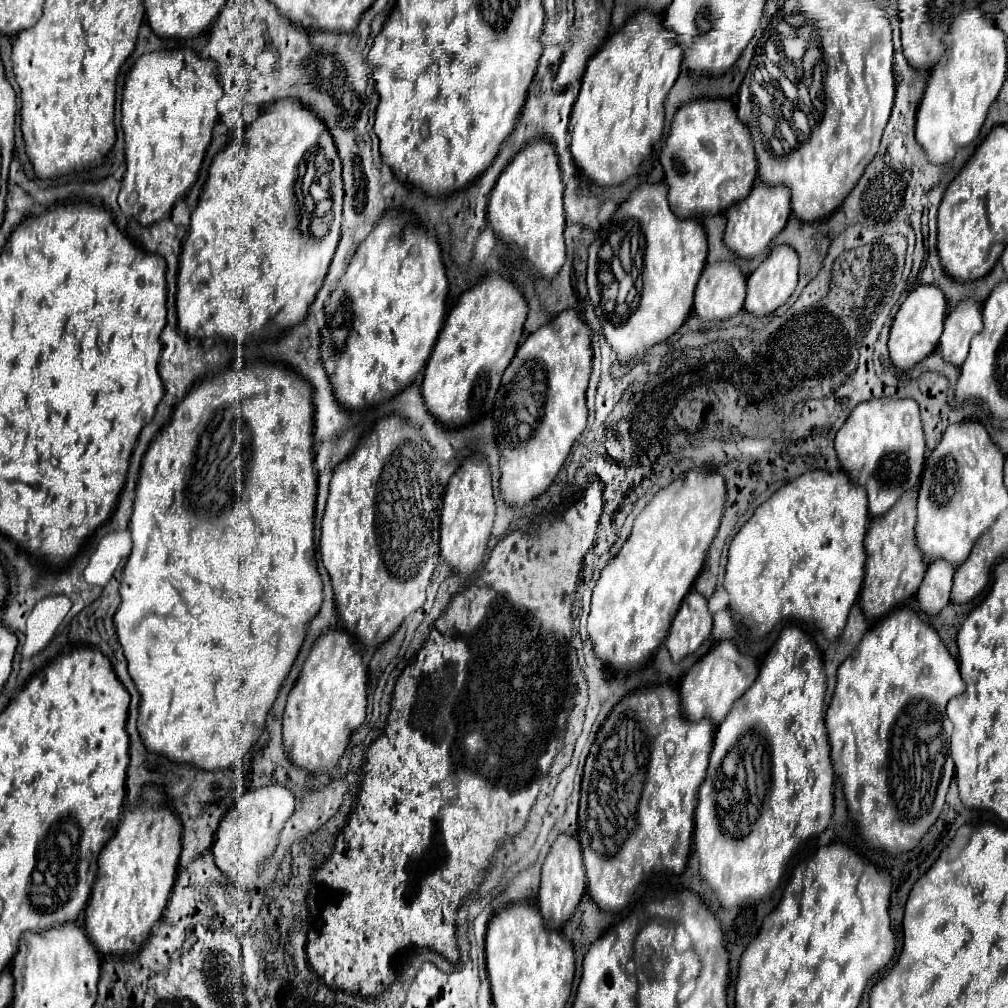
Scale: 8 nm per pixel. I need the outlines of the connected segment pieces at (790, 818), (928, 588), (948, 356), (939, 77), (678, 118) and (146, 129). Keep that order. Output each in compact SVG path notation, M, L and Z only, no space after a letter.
M785 628L779 640L769 650L751 690L735 704L731 714L717 726L715 742L711 750L711 762L707 768L707 778L699 788L699 802L695 810L695 852L699 856L699 876L711 886L711 890L715 892L723 908L733 908L747 900L769 898L773 890L779 886L785 866L789 864L793 852L805 840L821 834L829 826L829 820L833 814L833 768L831 768L831 758L829 758L831 752L829 752L829 742L827 742L827 732L825 732L825 718L823 718L825 702L823 700L825 700L825 672L823 672L821 652L817 644L799 628Z
M935 560L933 564L929 564L923 584L917 592L917 600L923 612L939 614L941 608L949 604L953 574L955 574L955 568L945 560Z
M963 300L945 320L943 360L953 366L961 366L969 354L971 338L981 330L981 304Z
M965 2L963 14L951 24L945 46L947 52L931 72L915 122L915 138L933 164L951 162L959 148L979 136L989 106L995 102L1007 76L1005 34L991 18L983 18L983 12L973 2Z
M723 98L685 102L673 118L671 134L659 160L669 186L669 204L679 218L725 212L751 192L757 176L757 158L749 130L737 118L733 104Z
M161 50L143 54L129 72L123 88L123 120L125 126L125 176L119 194L119 208L127 218L137 220L141 226L151 226L171 214L177 200L181 200L199 178L201 162L213 136L213 126L219 118L217 100L223 88L217 80L217 64L213 60L199 60L191 50Z

